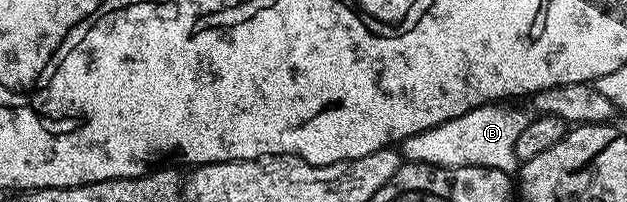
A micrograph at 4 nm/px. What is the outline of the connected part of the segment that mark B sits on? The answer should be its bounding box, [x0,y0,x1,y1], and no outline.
[401,103,528,174]

